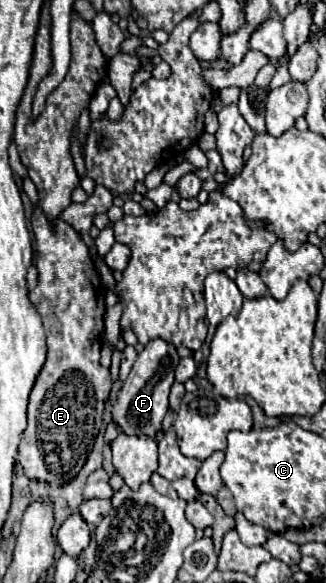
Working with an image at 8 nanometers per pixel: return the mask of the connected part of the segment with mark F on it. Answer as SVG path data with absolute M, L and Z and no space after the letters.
M155 338L147 342L143 352L139 352L127 380L123 382L117 400L113 404L113 420L117 422L119 430L125 434L147 434L155 436L161 430L161 420L169 410L169 388L175 382L173 374L179 362L177 348L163 338Z

